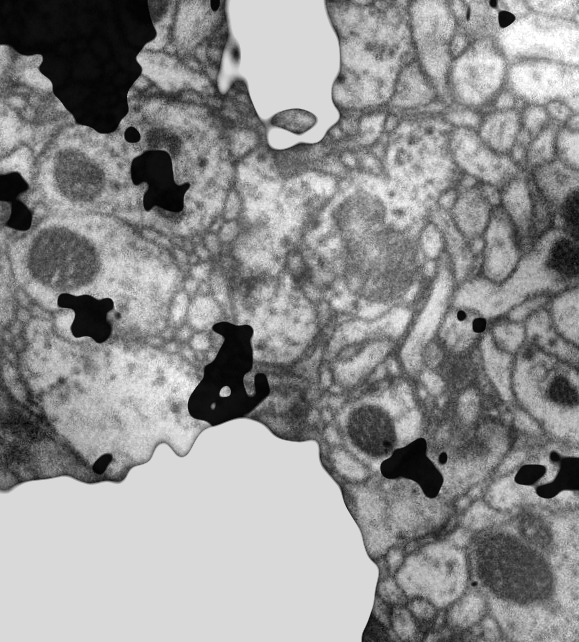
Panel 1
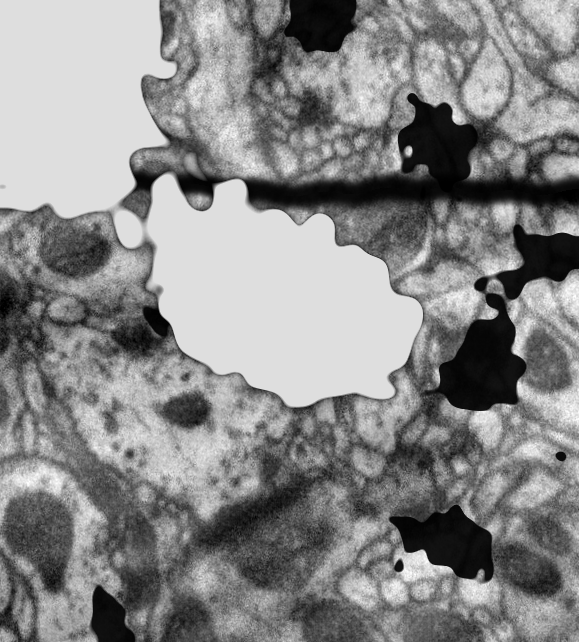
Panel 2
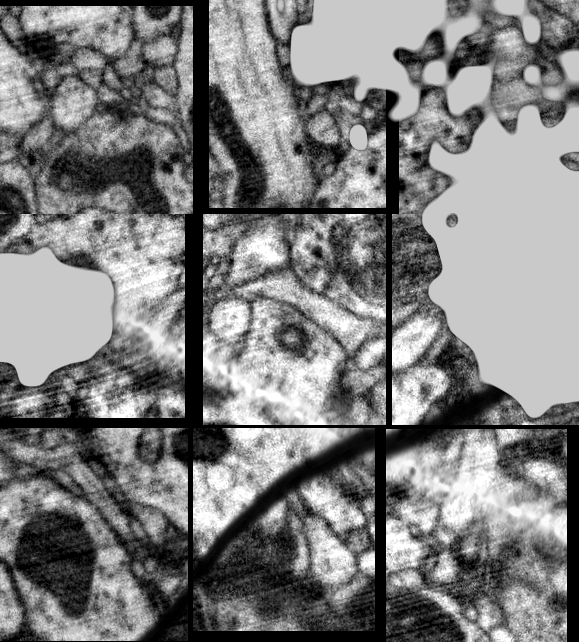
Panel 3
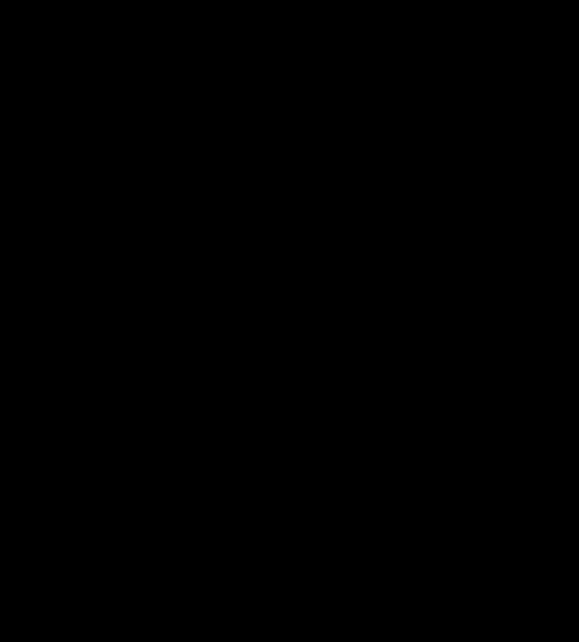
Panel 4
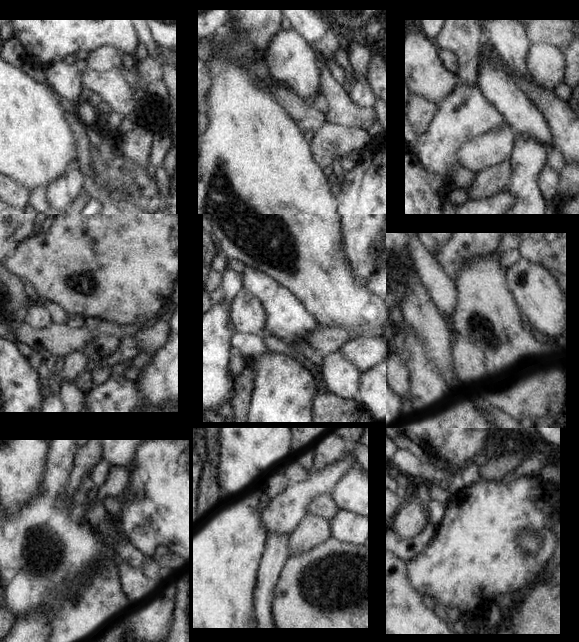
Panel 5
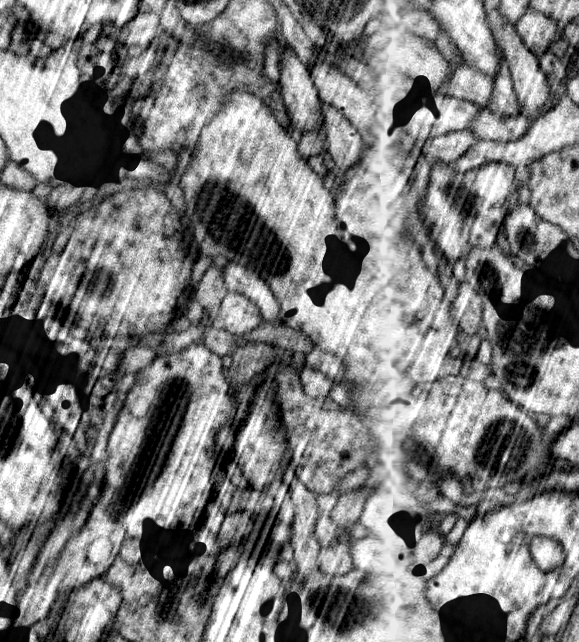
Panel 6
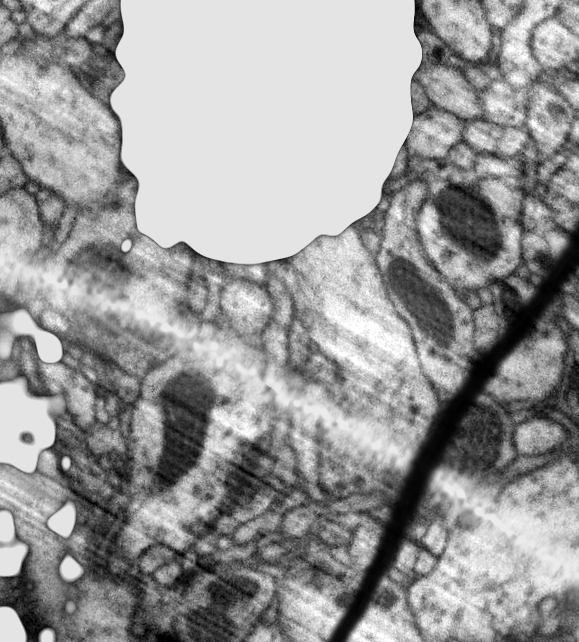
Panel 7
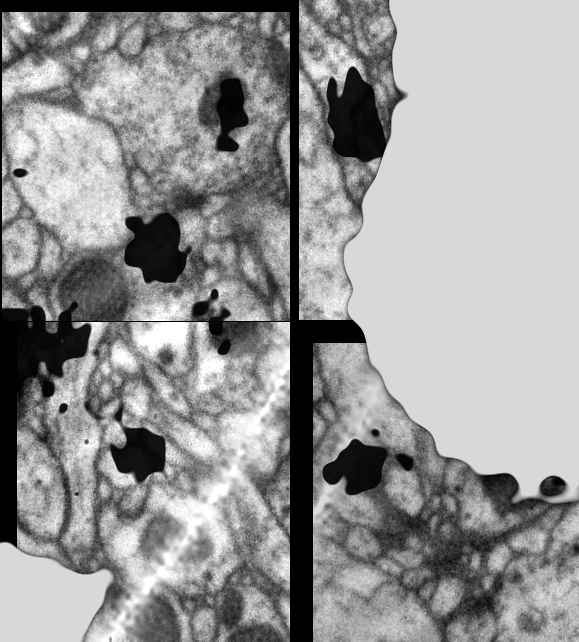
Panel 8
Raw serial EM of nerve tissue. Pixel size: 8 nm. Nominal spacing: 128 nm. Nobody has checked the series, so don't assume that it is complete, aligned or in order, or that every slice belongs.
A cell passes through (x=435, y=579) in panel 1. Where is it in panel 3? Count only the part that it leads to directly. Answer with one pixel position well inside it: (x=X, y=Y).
(x=393, y=545)

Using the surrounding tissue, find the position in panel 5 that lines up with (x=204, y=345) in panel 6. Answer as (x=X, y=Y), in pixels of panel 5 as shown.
(x=219, y=341)

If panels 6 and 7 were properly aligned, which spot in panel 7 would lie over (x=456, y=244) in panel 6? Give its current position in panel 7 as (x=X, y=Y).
(x=470, y=261)

